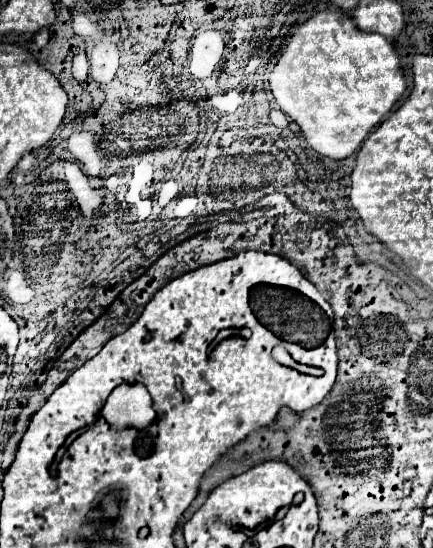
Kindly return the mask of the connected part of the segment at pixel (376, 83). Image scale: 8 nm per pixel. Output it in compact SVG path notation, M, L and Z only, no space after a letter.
M324 9L314 13L294 35L286 37L282 57L270 73L270 91L278 107L300 125L308 145L330 159L344 159L356 153L372 127L380 125L392 111L394 103L406 89L404 73L392 43L376 33L364 33L356 29L352 17L340 9Z

